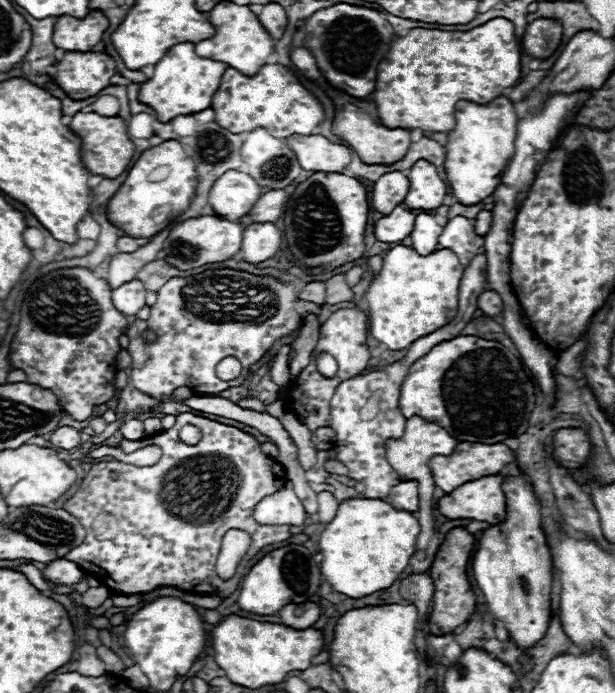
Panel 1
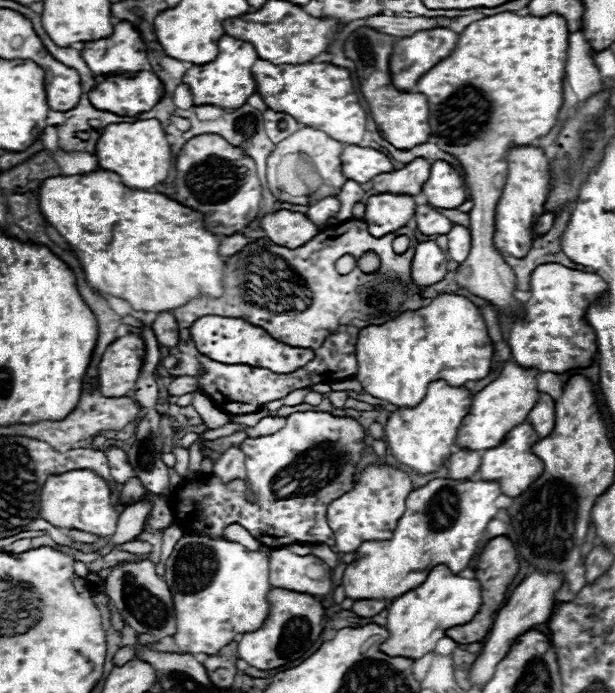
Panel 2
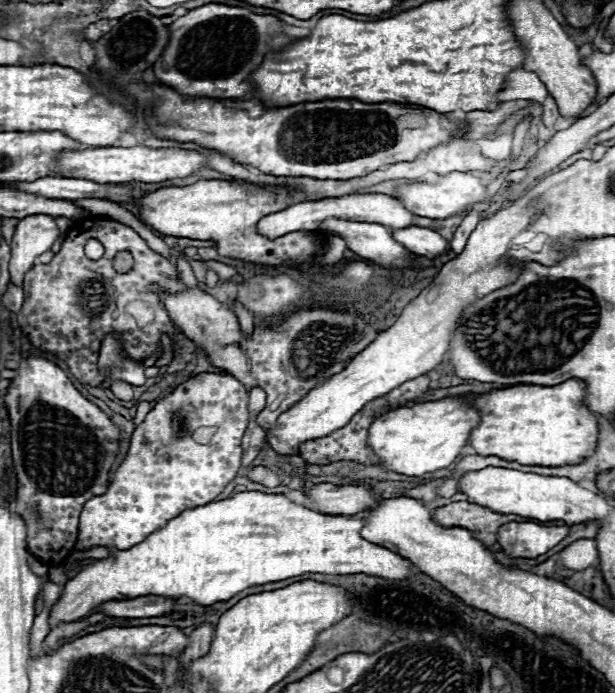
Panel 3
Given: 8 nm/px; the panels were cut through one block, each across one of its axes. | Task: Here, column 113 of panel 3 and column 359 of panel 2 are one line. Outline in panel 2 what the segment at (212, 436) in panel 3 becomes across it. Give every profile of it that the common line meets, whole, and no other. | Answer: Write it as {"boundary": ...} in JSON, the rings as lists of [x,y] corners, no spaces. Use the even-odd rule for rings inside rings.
{"boundary":[[[386,464],[382,466],[368,466],[356,480],[356,486],[340,496],[338,500],[328,504],[326,518],[330,528],[334,530],[336,548],[338,552],[354,552],[360,548],[360,542],[366,540],[388,540],[392,538],[392,532],[404,514],[406,498],[412,492],[412,482],[406,472],[390,468]]]}

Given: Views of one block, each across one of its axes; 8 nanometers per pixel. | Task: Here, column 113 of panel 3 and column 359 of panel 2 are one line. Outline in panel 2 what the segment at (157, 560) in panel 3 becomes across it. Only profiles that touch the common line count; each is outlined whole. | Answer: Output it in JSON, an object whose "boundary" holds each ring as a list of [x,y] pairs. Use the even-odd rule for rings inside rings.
{"boundary":[[[436,478],[410,492],[406,512],[392,538],[364,542],[356,550],[354,562],[346,566],[342,578],[346,598],[388,598],[392,602],[404,592],[420,586],[428,572],[438,564],[446,564],[452,572],[464,570],[474,558],[488,522],[498,514],[494,500],[500,494],[500,482],[450,478]]]}

